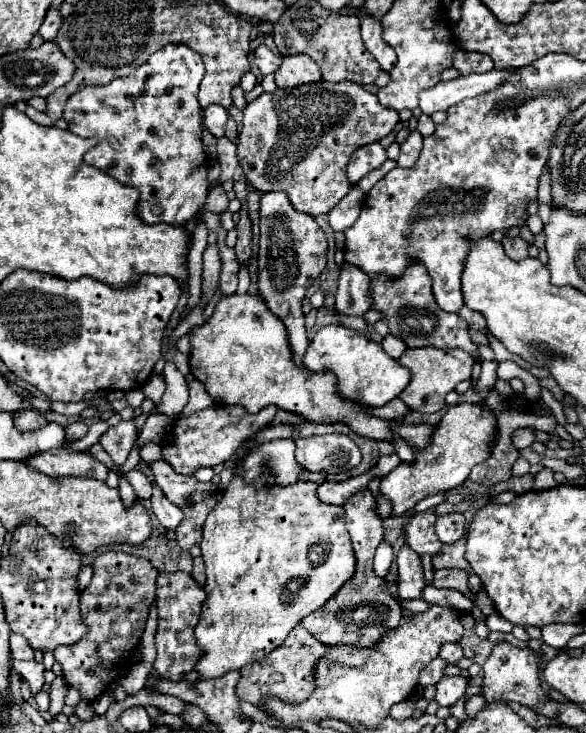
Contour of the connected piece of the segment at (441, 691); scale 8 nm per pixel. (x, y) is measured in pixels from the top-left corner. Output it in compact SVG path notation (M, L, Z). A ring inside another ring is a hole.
M443 676L437 684L435 702L439 706L453 706L457 700L463 698L467 688L467 680L463 676Z

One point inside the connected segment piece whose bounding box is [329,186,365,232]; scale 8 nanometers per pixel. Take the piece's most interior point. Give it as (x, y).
(343, 216)

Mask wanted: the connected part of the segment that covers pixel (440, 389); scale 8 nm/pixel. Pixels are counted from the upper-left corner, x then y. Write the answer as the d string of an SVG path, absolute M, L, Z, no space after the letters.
M433 346L425 348L409 348L399 362L411 370L411 382L409 386L401 392L401 400L411 408L419 410L425 414L439 412L445 406L445 396L455 390L455 386L463 380L471 380L471 368L475 364L475 358L461 350L461 348L449 348L449 350L439 350Z

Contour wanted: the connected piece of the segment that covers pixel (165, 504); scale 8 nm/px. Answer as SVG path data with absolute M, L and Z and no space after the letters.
M153 486L151 508L153 508L153 514L157 516L157 520L161 522L161 526L167 528L167 530L175 530L183 520L183 512L173 502L169 502L161 494L161 488L157 488L157 486Z

